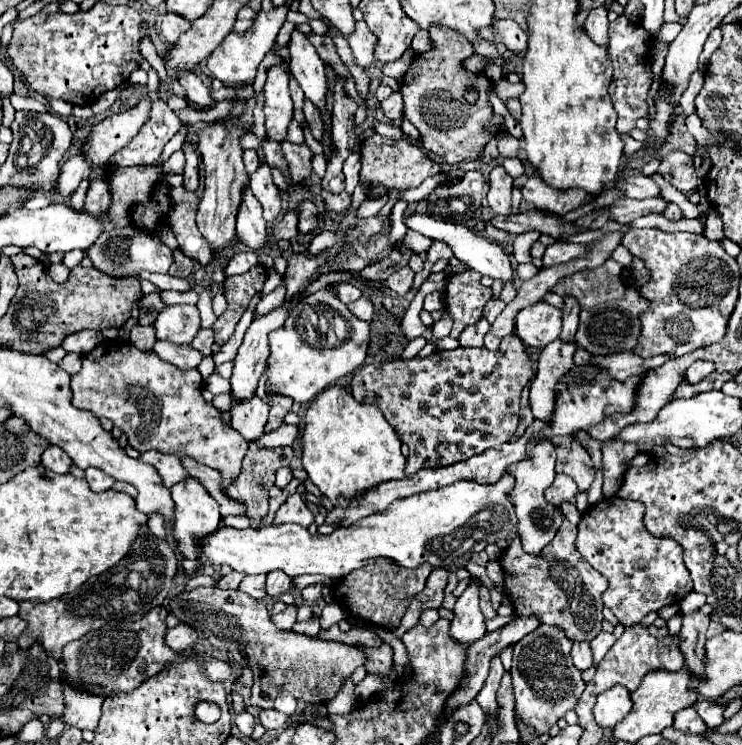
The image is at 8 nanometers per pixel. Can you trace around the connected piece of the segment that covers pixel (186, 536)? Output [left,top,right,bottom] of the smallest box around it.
[171,478,221,576]

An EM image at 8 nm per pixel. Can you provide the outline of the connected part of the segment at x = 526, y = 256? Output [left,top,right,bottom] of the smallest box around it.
[513,232,541,262]

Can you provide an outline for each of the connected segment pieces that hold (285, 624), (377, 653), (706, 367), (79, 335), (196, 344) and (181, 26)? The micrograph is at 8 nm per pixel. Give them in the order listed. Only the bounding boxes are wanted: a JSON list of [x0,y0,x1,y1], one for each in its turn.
[[271,606,297,630],[357,644,393,682],[687,360,715,384],[61,330,103,354],[191,328,213,356],[161,12,191,46]]

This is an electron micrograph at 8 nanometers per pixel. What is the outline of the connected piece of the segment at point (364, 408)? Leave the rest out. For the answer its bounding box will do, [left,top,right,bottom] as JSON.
[301,386,405,504]

